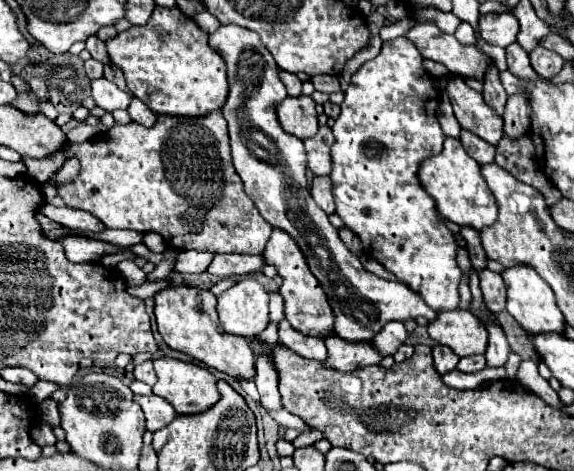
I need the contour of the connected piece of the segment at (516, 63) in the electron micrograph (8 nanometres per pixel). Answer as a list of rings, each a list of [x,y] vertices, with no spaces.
[[[516,42],[506,48],[506,58],[508,58],[508,70],[512,74],[516,74],[516,76],[520,76],[524,80],[538,78],[536,72],[534,72],[534,68],[530,66],[530,60],[528,60],[526,52]]]

